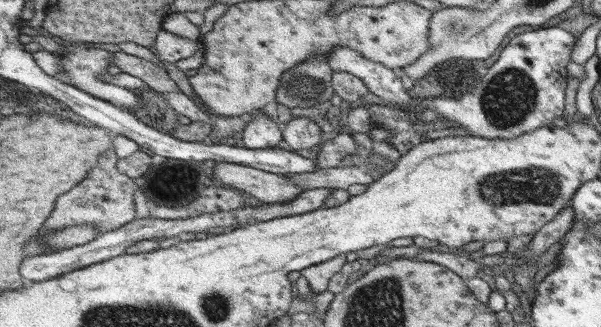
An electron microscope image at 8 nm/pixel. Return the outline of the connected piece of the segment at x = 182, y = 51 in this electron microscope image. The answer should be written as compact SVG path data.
M164 28L158 31L154 48L158 53L158 59L165 60L172 64L180 61L180 59L188 59L188 57L192 57L192 55L198 53L198 51L206 53L205 43L202 38L191 40L190 38L165 31Z

